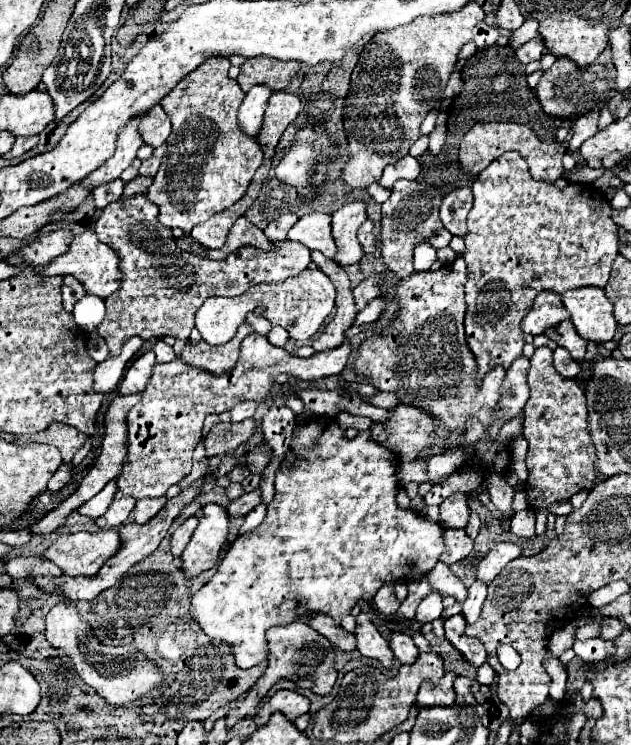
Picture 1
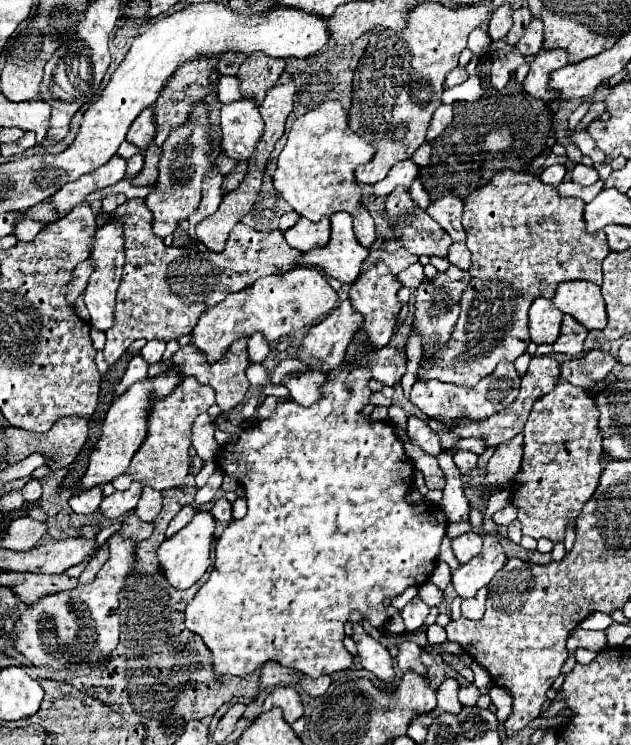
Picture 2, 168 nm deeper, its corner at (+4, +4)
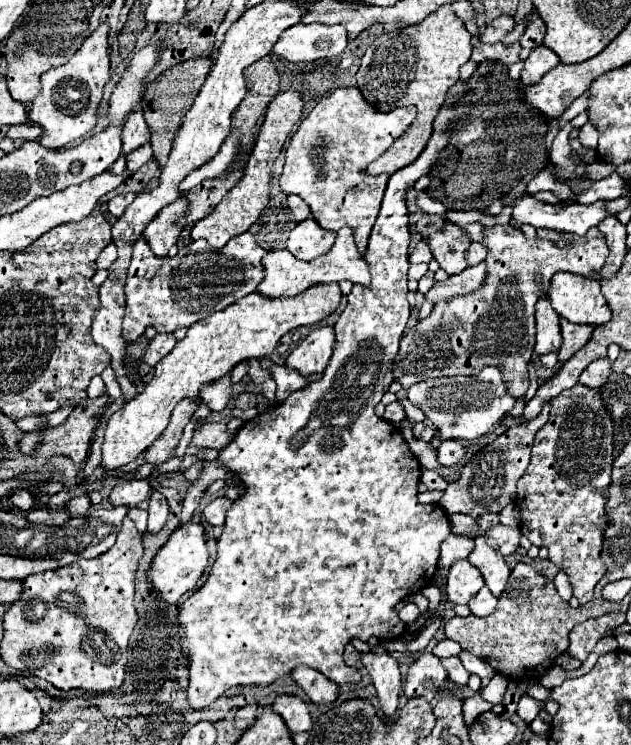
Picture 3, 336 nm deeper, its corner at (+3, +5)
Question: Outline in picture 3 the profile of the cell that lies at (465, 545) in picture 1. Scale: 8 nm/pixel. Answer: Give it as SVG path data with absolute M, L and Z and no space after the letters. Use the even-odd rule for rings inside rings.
M485 536L475 538L475 548L473 552L467 556L467 560L477 566L485 578L485 584L489 586L489 590L499 596L501 590L505 588L507 576L509 576L509 566L505 564L503 556L497 552L497 544L495 540L489 540Z

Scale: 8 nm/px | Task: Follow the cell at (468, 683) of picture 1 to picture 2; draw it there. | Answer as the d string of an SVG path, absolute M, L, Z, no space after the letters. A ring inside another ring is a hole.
M476 685L462 687L462 689L460 689L460 703L462 703L462 705L468 705L468 707L474 707L480 695L482 695L482 693L478 691L478 687L476 687Z

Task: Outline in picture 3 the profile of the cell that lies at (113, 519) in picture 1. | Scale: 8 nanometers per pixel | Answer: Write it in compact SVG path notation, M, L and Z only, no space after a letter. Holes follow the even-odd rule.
M149 478L125 480L125 482L119 482L119 484L111 490L109 502L111 502L113 506L133 508L133 506L137 506L139 502L143 502L143 500L149 496L149 490L151 490Z

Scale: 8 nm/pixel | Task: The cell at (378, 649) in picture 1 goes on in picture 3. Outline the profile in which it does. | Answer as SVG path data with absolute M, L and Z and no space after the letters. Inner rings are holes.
M361 652L361 660L367 672L371 674L373 686L381 702L381 710L387 716L393 716L401 692L401 674L397 660L391 654L377 654L377 652Z

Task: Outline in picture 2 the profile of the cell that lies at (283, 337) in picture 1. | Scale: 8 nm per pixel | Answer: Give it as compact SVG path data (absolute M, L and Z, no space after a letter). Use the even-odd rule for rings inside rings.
M254 335L252 339L248 339L248 359L250 363L262 363L266 359L270 351L270 345L264 343L264 337Z

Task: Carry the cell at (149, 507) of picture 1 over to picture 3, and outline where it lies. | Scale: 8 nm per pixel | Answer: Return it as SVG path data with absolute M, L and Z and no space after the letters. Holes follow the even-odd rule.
M153 490L151 498L149 498L149 524L147 524L147 530L149 532L159 532L167 520L167 512L169 512L169 506L167 506L167 500L163 498L161 492Z

